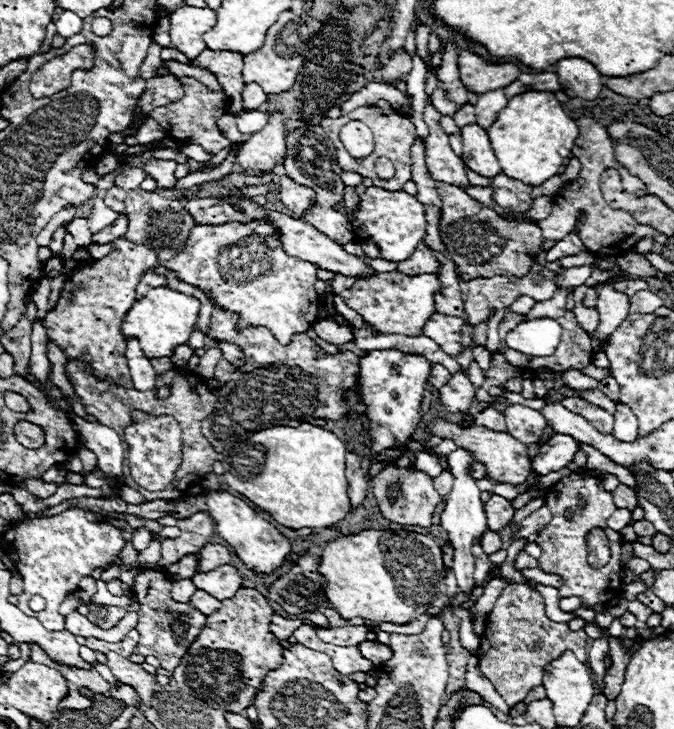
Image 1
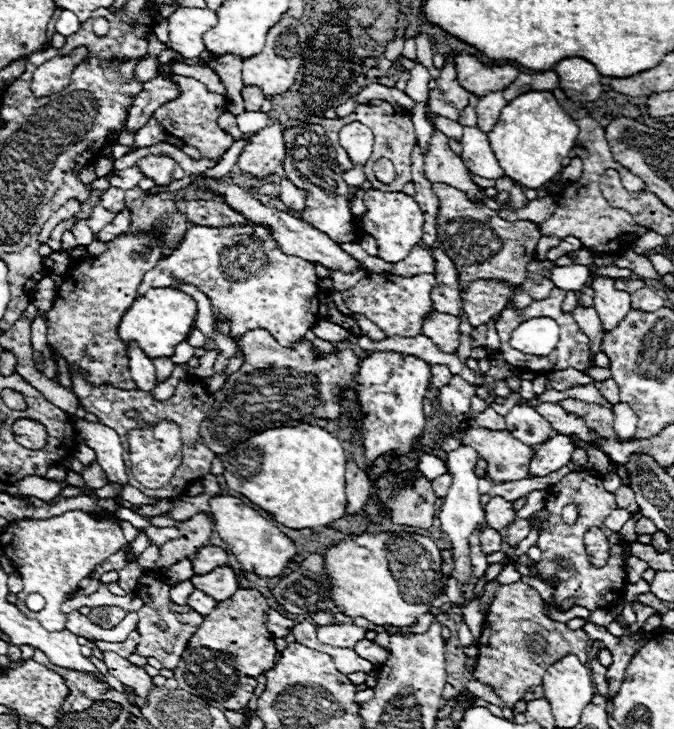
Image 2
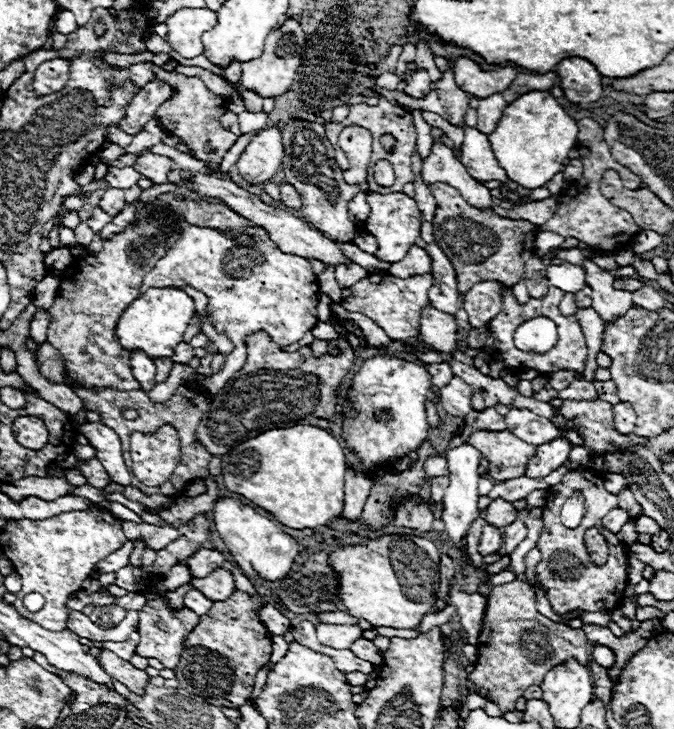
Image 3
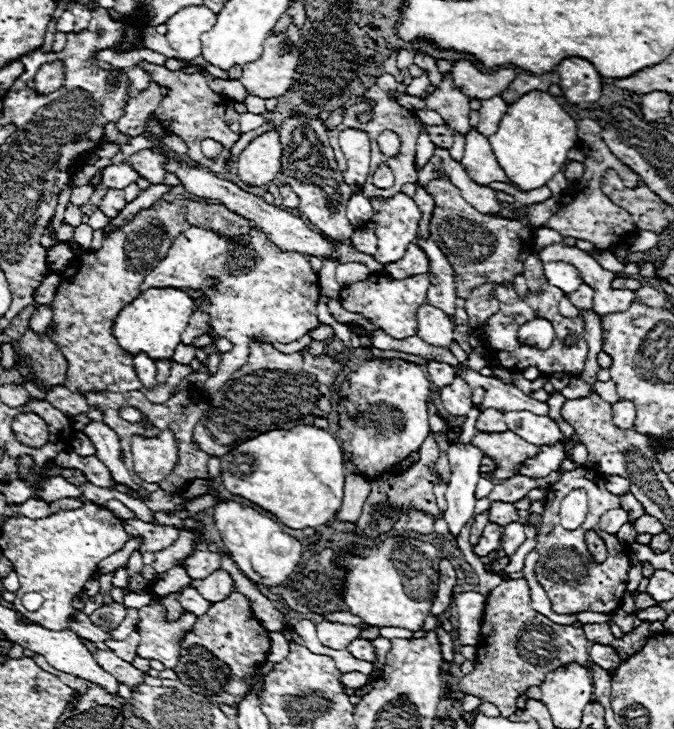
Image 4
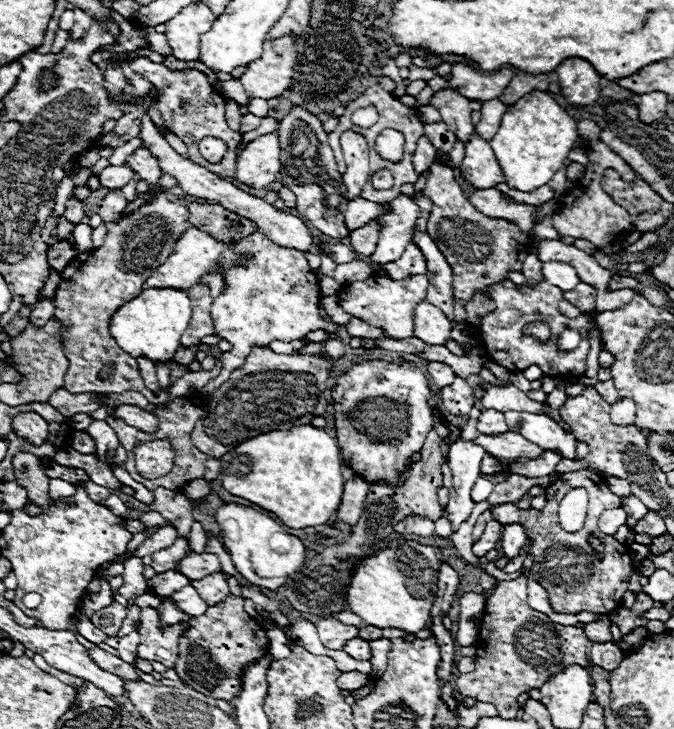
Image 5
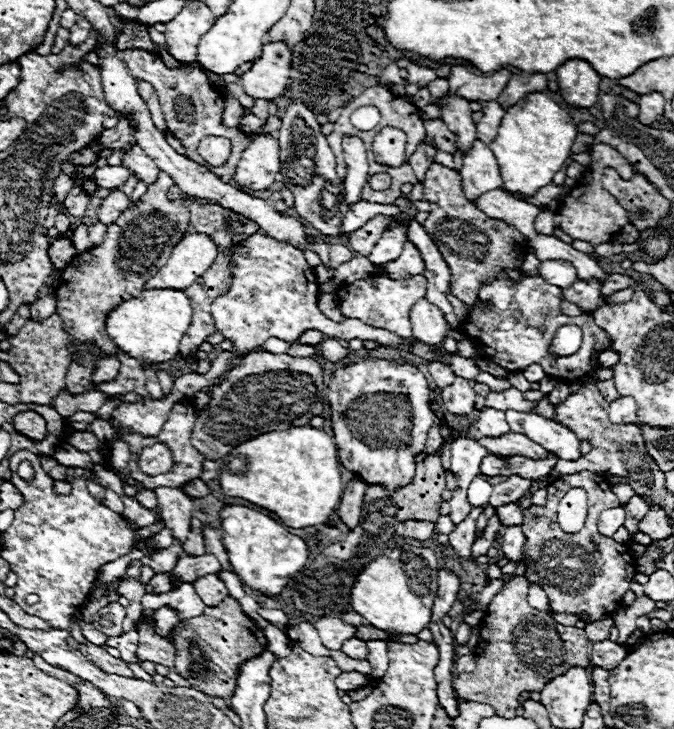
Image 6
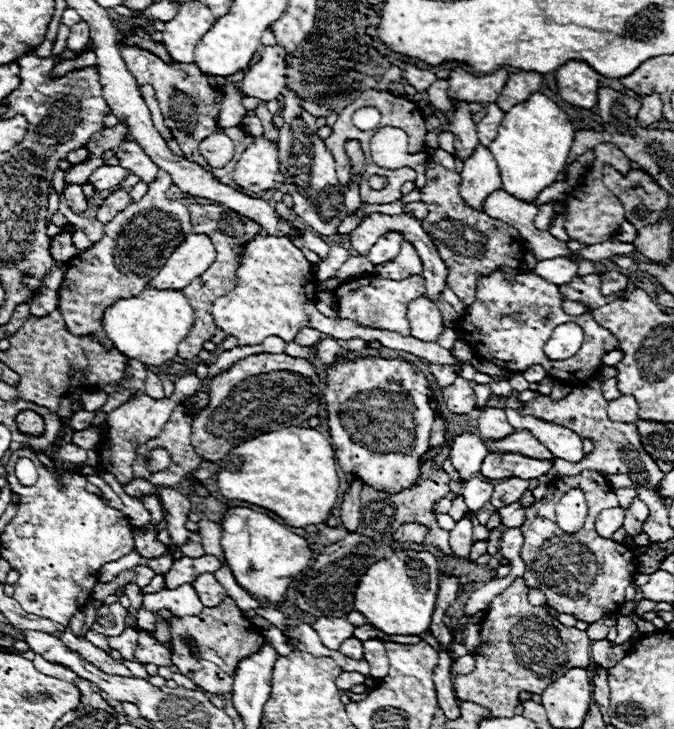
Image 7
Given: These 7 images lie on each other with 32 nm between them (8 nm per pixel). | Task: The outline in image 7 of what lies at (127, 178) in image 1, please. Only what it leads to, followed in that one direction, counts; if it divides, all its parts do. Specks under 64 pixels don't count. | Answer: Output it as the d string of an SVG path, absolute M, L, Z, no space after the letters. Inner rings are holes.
M100 166L98 170L92 172L90 176L90 184L96 188L96 192L100 190L110 190L114 186L118 186L126 176L126 170L122 166Z

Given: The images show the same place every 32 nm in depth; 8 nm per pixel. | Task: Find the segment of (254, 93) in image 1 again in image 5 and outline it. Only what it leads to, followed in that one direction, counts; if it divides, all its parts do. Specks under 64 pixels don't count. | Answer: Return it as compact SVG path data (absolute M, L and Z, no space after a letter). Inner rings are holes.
M252 98L250 100L250 106L248 110L260 118L266 118L268 116L268 102L266 100L258 100L258 98Z

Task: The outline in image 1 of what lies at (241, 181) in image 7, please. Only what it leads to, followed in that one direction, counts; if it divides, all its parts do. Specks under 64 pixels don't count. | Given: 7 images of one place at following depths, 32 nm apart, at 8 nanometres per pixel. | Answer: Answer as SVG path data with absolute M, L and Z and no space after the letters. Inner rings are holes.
M276 112L270 116L268 124L252 134L240 148L236 162L242 170L254 170L260 174L270 172L276 164L284 160L286 154L286 128L282 116Z

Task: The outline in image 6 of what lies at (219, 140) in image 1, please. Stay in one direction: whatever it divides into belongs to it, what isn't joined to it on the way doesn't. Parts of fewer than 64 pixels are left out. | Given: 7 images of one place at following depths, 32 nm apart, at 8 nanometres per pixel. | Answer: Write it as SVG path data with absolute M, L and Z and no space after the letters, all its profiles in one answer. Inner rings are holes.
M122 50L120 52L120 58L124 58L130 74L136 78L136 80L144 80L144 82L150 82L158 94L158 100L160 100L160 110L164 114L164 120L166 120L166 126L168 130L180 140L180 144L186 148L186 158L192 158L192 162L200 162L200 166L208 166L208 170L212 170L212 174L216 174L218 178L226 178L226 176L232 176L234 174L234 168L240 160L240 154L242 150L248 148L248 144L252 142L242 130L238 128L226 128L222 126L222 110L224 110L224 96L214 90L208 82L208 76L196 68L196 66L182 66L182 68L168 68L162 60L154 58L150 52L146 50ZM206 136L226 136L228 140L232 140L232 154L228 158L228 162L220 168L214 168L210 166L200 154L198 154L198 142Z

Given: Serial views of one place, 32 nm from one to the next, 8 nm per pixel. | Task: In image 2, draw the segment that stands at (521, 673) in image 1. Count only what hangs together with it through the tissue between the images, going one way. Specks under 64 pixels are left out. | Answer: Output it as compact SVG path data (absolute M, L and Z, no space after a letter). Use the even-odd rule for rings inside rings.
M512 582L496 590L496 596L484 618L474 678L482 684L488 684L508 708L514 708L530 686L542 684L542 676L552 662L558 662L566 654L576 654L580 662L588 662L590 640L586 632L570 630L566 624L550 620L542 614L540 604L542 598L532 586Z

